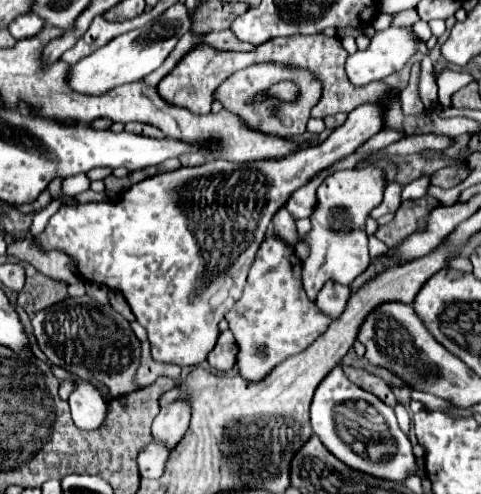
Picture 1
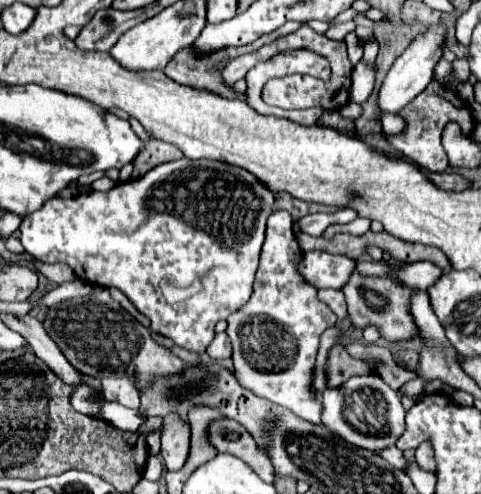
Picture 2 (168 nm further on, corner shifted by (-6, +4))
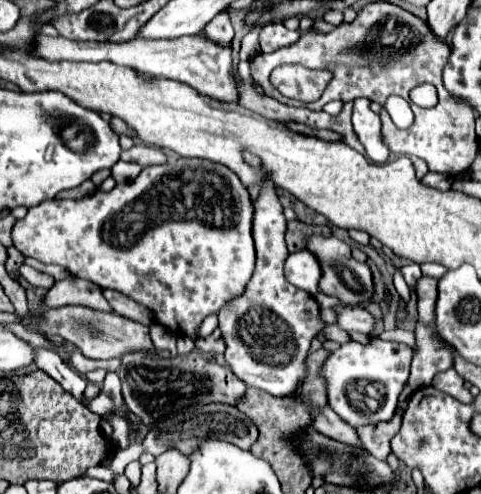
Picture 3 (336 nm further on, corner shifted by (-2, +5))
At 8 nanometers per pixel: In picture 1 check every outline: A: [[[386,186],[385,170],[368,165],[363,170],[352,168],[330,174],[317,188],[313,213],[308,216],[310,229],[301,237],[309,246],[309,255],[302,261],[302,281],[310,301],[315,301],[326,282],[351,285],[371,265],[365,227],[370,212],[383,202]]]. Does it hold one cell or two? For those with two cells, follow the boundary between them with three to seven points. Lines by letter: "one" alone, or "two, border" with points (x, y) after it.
A: one

